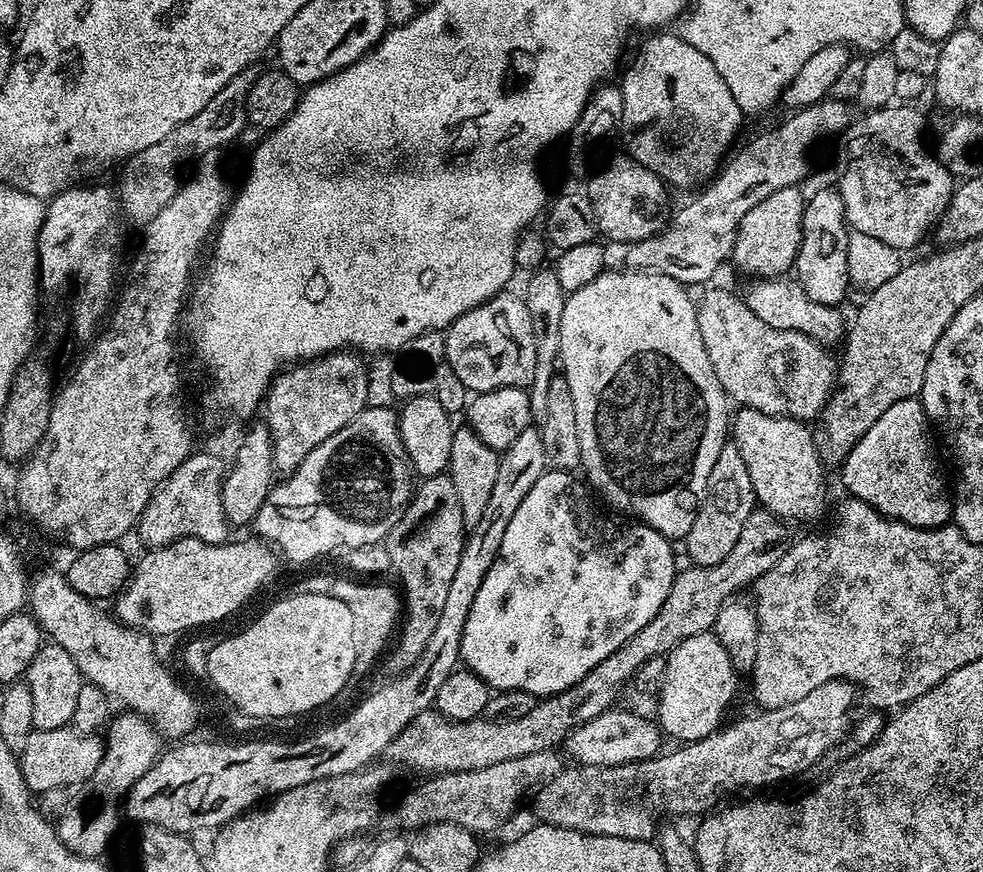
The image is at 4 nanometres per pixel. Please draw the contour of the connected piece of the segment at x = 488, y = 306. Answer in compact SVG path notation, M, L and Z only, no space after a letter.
M505 290L459 316L444 332L444 359L450 370L462 378L469 393L479 394L499 388L527 389L534 378L535 342L533 323L530 322L530 313L523 299L517 294L515 296L512 290Z

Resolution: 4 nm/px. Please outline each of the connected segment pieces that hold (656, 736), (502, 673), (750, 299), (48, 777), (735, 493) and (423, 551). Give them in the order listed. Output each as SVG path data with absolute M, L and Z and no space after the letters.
M613 706L598 714L598 718L578 726L565 738L563 751L569 757L572 755L577 765L593 764L605 768L618 764L639 764L642 760L653 759L661 751L662 729L655 719L647 720L636 712L619 712L618 709Z
M546 470L542 478L534 482L530 494L522 498L514 518L510 518L510 526L506 526L506 534L502 534L502 546L486 578L482 578L482 586L478 586L474 606L470 606L470 618L466 618L466 630L462 630L460 660L467 671L481 676L489 689L502 692L529 692L531 696L537 698L557 696L562 690L570 690L570 686L582 682L582 678L586 678L586 674L590 674L590 670L594 670L598 662L606 662L610 654L614 654L626 642L630 642L630 638L634 638L634 634L638 634L638 630L642 630L642 626L646 626L646 622L650 622L650 618L654 618L654 614L662 610L662 602L666 602L670 586L674 586L678 563L676 564L676 552L672 549L673 541L651 528L649 524L639 522L619 524L618 521L611 520L606 513L596 509L589 485L583 479L580 481L575 480L576 478L570 472Z
M760 278L753 284L756 285L749 290L748 296L746 295L746 303L750 306L750 310L754 310L754 314L758 318L762 318L762 322L766 322L766 326L774 326L778 330L801 332L821 346L833 346L832 344L838 343L837 345L839 345L841 343L846 332L846 324L840 321L841 309L831 304L814 302L814 298L806 295L799 280L795 278Z
M71 726L54 730L33 730L20 753L20 769L33 793L43 794L51 788L71 789L90 778L98 764L102 762L104 744L96 734L77 732Z
M725 442L718 454L718 462L714 462L714 470L710 470L710 482L704 491L700 508L696 511L694 526L690 526L686 537L688 556L698 568L718 566L730 550L734 550L734 542L742 535L742 526L746 526L746 518L755 512L758 501L754 494L754 482L750 482L750 474L746 471L746 462L742 459L742 450L734 442Z
M441 474L421 479L412 499L408 501L407 510L386 537L388 563L392 568L396 567L404 583L402 608L406 613L399 629L400 645L392 656L393 673L407 672L414 667L422 650L430 646L430 638L434 630L438 630L438 622L442 618L450 581L458 571L458 558L464 549L465 539L462 506L458 506L458 494L451 476Z

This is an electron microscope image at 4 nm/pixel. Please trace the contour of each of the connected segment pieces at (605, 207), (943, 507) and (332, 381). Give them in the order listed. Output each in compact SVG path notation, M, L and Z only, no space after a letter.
M620 154L617 160L610 161L608 168L602 169L594 176L587 181L589 184L588 188L586 187L586 195L594 206L599 235L605 236L605 241L624 240L625 245L635 244L637 240L655 236L665 227L664 215L668 212L669 189L661 177L655 176L653 172L624 154Z
M913 398L894 402L862 438L850 450L844 463L839 465L840 480L849 497L874 506L882 515L915 528L943 528L953 519L950 488L944 485L944 476L940 473L940 460L936 457L936 448L932 445L932 436L928 433L930 421L924 413L924 406L919 399Z
M352 350L291 365L277 375L262 404L262 416L272 439L272 466L277 473L293 472L326 438L338 434L368 405L368 364Z

